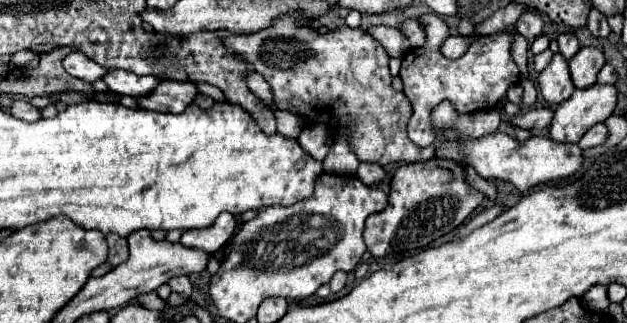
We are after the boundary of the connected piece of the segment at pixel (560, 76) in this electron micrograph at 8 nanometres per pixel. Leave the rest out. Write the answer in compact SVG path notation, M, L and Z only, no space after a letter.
M561 53L553 55L551 63L539 73L539 87L541 95L549 105L559 105L561 101L569 99L575 91L571 75L569 75L569 63Z

